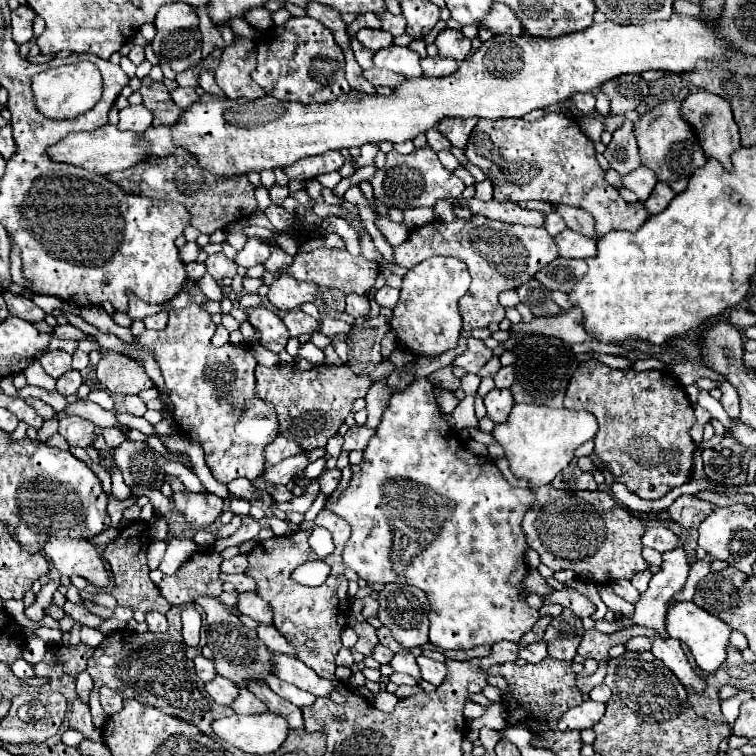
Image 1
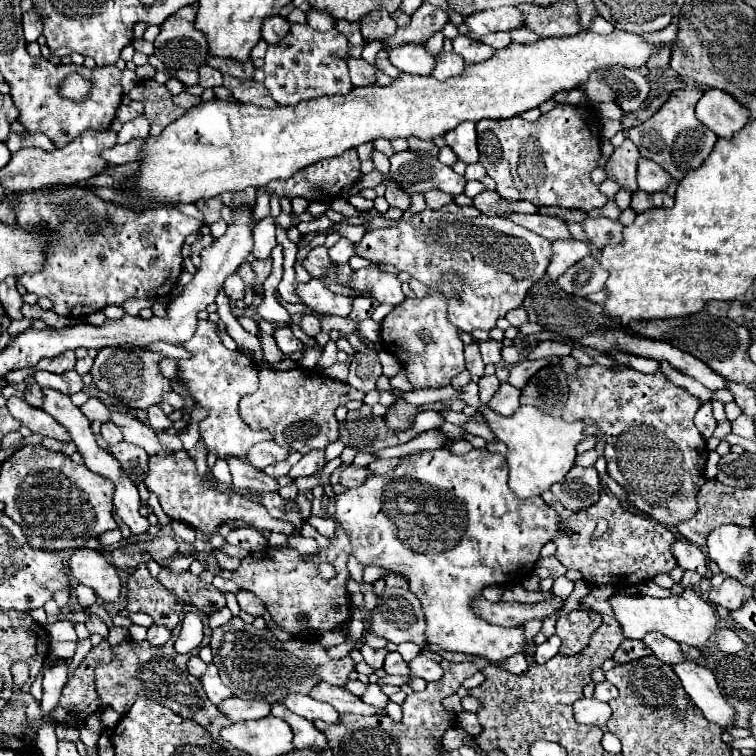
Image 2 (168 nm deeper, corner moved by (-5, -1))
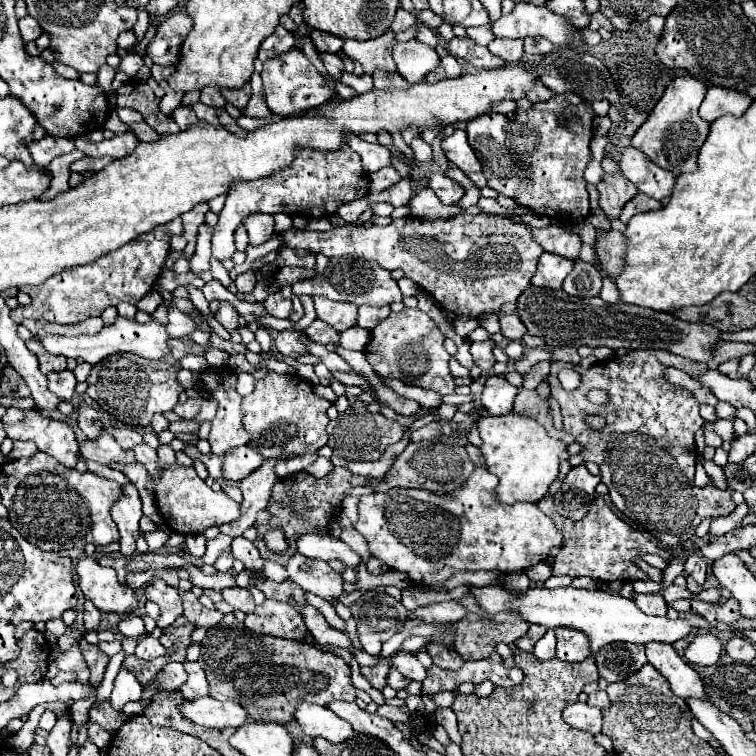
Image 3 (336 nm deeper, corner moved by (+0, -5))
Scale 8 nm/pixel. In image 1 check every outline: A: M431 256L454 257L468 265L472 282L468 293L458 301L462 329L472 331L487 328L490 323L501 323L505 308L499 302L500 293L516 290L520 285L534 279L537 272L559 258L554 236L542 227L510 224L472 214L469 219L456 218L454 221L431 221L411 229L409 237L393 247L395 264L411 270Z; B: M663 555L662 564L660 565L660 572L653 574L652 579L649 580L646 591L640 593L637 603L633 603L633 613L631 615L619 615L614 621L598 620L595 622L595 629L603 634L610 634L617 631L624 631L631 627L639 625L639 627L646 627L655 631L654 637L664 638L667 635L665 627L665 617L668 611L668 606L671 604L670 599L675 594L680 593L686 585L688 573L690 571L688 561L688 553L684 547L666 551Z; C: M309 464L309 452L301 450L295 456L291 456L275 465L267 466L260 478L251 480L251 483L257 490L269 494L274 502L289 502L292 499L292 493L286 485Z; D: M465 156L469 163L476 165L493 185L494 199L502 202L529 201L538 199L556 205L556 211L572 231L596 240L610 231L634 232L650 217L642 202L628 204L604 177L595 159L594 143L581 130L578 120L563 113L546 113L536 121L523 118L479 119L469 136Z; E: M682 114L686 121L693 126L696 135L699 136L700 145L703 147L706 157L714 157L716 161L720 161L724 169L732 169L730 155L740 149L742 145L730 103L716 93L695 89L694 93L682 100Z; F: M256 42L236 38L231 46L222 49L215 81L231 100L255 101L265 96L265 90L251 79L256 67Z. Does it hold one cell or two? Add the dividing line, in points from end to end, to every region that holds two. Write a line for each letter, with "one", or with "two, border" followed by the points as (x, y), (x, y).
A: one
B: one
C: two, border (259, 479), (272, 483), (285, 486)
D: two, border (556, 206), (562, 203), (584, 209), (594, 219), (595, 234), (598, 237)
E: one
F: one

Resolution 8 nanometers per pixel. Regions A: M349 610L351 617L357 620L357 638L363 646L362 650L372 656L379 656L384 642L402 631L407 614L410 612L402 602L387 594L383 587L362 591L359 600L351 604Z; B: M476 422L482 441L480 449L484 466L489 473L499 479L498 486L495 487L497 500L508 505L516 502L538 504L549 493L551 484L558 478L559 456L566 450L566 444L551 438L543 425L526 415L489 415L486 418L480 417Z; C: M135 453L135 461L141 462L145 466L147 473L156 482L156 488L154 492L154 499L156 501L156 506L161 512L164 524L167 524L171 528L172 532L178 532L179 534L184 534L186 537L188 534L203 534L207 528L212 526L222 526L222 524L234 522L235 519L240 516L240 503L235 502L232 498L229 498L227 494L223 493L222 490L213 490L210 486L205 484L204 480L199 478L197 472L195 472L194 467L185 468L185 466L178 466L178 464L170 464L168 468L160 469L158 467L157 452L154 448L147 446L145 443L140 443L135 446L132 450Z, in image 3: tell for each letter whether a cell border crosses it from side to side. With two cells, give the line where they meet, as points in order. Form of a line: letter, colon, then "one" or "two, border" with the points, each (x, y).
A: one
B: one
C: one

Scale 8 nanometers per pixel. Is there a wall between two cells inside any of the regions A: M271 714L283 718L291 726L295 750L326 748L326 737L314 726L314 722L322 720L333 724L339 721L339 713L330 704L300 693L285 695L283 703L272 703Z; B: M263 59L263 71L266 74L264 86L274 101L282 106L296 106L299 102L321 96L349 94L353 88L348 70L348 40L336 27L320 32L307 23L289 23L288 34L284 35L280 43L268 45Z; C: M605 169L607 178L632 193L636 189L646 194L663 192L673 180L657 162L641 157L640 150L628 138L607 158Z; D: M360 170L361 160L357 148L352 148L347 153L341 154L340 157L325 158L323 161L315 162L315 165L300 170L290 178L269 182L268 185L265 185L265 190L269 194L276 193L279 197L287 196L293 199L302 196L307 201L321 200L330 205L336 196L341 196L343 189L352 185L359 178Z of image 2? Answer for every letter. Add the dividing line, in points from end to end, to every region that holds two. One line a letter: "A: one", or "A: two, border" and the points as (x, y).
A: two, border (283, 703), (287, 709), (313, 723)
B: one
C: two, border (640, 156), (636, 169), (637, 189)
D: one

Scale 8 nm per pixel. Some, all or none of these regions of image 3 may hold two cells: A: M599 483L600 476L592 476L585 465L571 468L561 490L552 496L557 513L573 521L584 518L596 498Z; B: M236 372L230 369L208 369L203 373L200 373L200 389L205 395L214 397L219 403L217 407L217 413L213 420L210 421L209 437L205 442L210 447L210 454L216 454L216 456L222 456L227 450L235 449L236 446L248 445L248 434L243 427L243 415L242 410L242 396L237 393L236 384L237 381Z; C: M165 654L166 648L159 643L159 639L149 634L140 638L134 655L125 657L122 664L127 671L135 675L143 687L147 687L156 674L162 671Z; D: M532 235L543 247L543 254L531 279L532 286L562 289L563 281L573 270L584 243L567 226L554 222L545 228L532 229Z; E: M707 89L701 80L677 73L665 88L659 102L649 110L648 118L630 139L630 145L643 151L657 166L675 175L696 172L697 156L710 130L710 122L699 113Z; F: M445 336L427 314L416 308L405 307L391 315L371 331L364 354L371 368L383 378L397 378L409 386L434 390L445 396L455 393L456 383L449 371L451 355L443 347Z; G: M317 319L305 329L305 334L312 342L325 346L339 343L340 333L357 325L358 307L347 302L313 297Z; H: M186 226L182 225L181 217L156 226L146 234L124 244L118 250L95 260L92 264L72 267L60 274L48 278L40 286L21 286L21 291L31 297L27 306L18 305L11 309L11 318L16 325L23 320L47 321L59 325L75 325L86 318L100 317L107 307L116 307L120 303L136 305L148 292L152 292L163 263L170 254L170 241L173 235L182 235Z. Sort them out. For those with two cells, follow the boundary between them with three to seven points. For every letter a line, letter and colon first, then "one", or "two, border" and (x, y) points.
A: one
B: one
C: two, border (134, 654), (136, 657), (146, 661), (159, 656), (163, 657)
D: two, border (543, 251), (556, 253), (559, 256), (567, 257), (574, 261)
E: one
F: one
G: two, border (317, 319), (326, 321), (339, 333)
H: one

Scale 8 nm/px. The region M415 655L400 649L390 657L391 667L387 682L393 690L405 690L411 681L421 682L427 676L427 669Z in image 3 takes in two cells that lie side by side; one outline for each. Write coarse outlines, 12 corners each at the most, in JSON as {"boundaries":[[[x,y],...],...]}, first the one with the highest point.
{"boundaries":[[[400,649],[390,665],[403,677],[421,682],[427,676],[415,655]],[[390,667],[388,685],[393,690],[405,690],[412,680]]]}

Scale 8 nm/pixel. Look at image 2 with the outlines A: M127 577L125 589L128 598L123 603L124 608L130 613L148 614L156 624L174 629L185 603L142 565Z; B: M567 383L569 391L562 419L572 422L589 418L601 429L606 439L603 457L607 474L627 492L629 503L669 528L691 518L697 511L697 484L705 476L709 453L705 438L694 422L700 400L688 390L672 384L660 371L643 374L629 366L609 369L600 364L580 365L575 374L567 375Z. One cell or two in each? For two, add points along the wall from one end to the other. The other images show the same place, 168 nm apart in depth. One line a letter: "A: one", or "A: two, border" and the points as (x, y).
A: one
B: one

